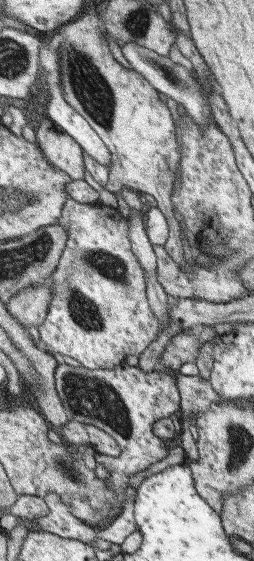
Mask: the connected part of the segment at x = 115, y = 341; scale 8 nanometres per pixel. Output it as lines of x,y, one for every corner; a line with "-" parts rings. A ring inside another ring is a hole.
70,198
60,220
69,230
69,242
61,264
53,275
54,297
46,324
39,329
44,349
61,358
68,356
92,370
116,370
130,355
141,357
160,338
162,323
149,296
147,269
134,251
131,223
118,208
97,203
88,205

